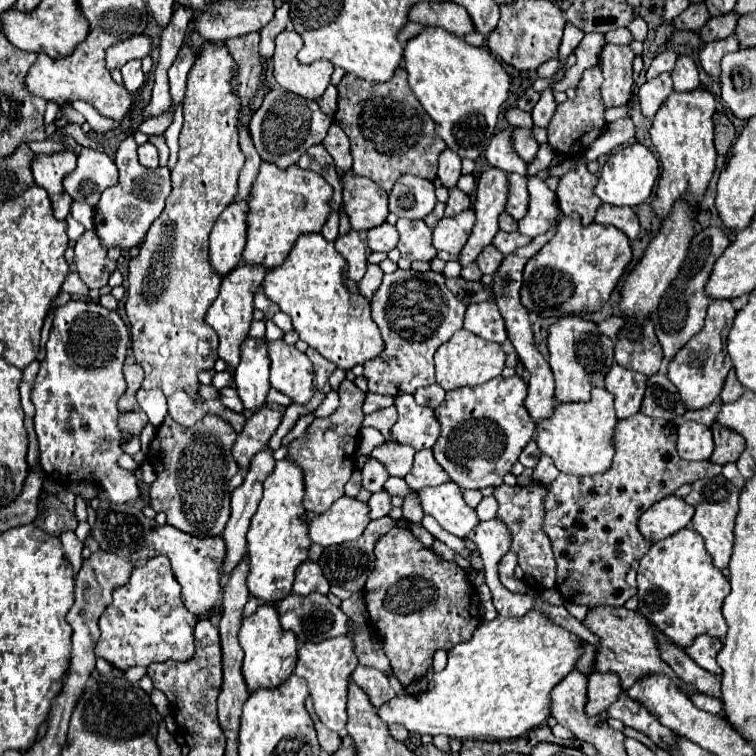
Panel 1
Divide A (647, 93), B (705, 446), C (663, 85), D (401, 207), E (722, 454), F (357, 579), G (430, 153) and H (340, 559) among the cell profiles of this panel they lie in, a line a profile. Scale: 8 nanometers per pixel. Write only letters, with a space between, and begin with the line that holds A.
A C
B
D
E
F H
G

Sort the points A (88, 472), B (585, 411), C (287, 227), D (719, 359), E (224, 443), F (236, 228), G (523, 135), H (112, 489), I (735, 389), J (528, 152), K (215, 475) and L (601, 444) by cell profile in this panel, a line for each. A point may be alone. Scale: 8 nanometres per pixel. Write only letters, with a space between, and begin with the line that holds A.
A H
B L
C
D
E K
F
G J
I

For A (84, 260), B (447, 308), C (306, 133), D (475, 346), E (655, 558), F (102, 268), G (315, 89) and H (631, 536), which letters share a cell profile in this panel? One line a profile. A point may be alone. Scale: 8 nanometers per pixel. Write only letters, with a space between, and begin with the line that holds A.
A F
B
C
D
E
G
H

